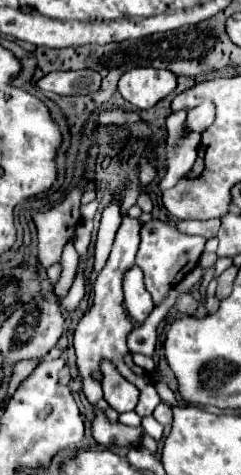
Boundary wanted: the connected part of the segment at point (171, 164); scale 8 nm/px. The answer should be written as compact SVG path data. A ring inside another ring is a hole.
M186 111L184 113L172 113L166 119L168 137L164 143L168 171L158 181L158 189L166 191L178 183L182 175L190 171L190 165L196 161L196 149L198 149L198 133L186 129Z

